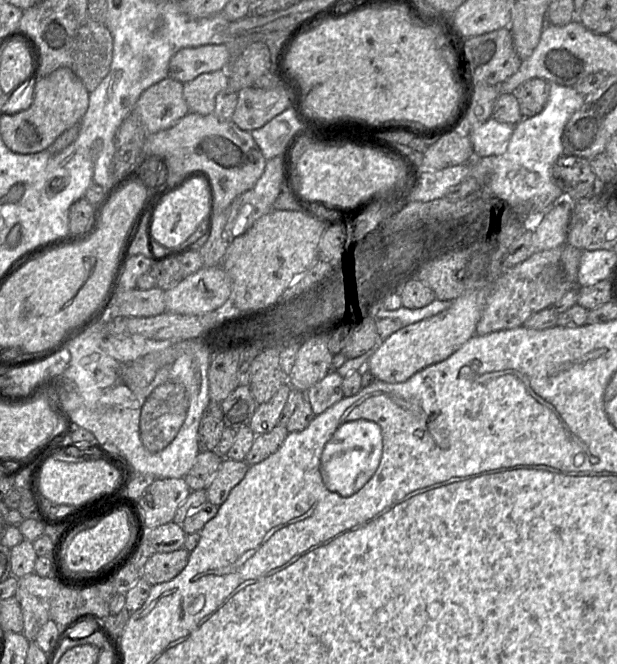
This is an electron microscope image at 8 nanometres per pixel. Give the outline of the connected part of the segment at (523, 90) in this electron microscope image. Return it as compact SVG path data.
M533 78L517 86L512 94L517 98L523 117L540 113L545 107L550 91L550 83L541 78Z

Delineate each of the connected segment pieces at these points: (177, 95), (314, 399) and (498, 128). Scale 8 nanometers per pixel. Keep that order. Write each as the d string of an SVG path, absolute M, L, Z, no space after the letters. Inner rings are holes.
M166 78L141 94L133 113L138 116L148 134L173 126L190 112L183 95L183 87L183 83Z
M331 370L324 378L309 388L305 394L314 415L323 413L344 397L342 381L343 377L336 370Z
M494 118L468 130L475 157L498 156L505 153L515 125Z

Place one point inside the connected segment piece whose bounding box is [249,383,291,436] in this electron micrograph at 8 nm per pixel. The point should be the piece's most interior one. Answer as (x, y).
(265, 418)

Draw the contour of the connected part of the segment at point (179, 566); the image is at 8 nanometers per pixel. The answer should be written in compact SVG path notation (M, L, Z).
M184 547L172 552L156 552L146 561L142 578L151 585L175 578L187 565L189 554Z

